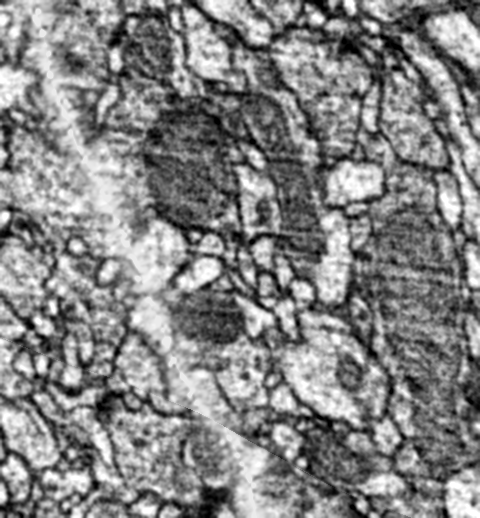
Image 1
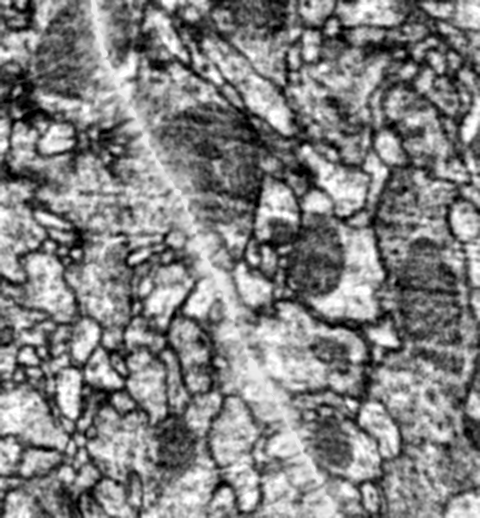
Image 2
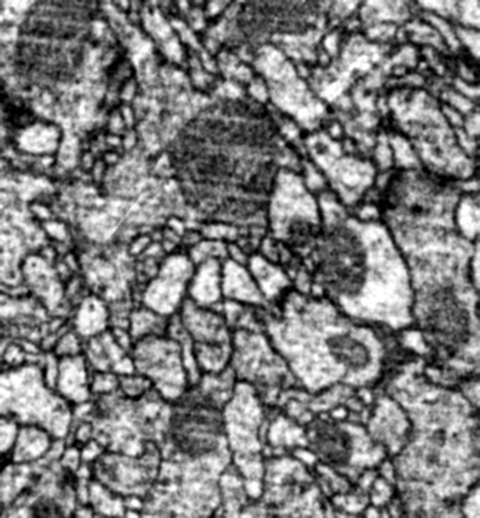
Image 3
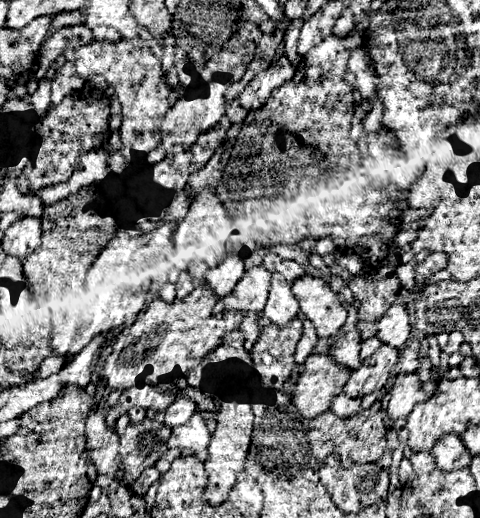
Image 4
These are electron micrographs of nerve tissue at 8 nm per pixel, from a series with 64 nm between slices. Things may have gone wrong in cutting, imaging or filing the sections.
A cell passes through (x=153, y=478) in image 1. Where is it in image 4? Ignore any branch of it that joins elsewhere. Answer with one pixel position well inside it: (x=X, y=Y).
(x=287, y=450)

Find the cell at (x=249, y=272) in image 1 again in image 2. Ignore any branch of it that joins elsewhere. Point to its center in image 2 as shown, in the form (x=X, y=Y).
(x=252, y=256)

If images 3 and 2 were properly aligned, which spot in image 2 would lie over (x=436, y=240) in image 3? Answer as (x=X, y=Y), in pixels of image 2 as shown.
(x=425, y=244)

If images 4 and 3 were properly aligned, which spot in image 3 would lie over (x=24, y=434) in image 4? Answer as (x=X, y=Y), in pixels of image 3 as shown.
(x=464, y=419)

